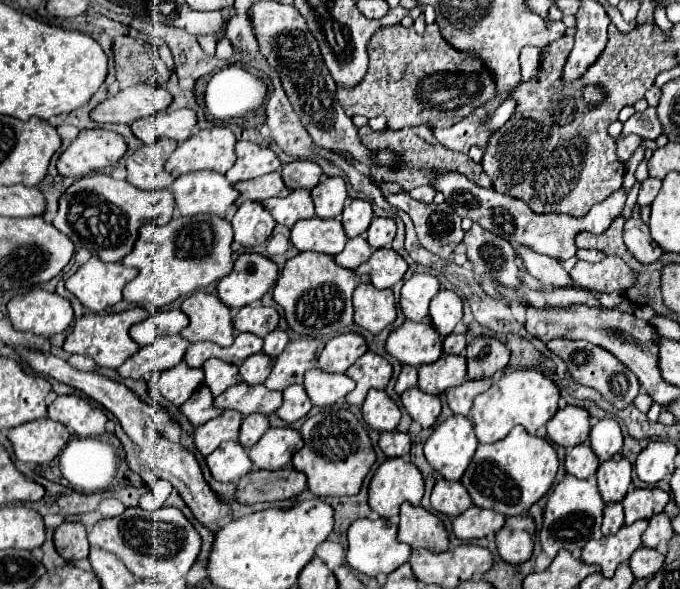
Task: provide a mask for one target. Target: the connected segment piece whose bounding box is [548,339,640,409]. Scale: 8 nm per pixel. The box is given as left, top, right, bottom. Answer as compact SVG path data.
M552 339L548 341L548 349L552 353L556 353L558 357L564 359L570 375L586 385L586 387L594 387L596 391L600 391L604 395L606 401L610 401L616 409L624 409L628 407L634 397L638 395L640 391L640 381L638 377L626 367L622 365L610 351L602 349L602 347L596 347L596 345L590 345L586 341L570 341L570 339Z

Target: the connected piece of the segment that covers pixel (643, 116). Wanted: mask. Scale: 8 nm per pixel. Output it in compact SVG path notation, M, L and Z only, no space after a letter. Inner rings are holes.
M649 106L644 112L635 112L623 124L621 135L626 136L629 133L655 141L663 133L656 108Z

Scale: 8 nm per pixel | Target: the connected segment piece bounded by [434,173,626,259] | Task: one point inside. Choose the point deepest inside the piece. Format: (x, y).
(552, 233)

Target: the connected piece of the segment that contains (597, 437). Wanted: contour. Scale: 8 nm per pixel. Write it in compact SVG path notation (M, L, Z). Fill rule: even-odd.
M614 419L598 421L598 425L594 425L590 431L590 447L594 449L600 461L612 459L622 449L622 443L622 429Z

